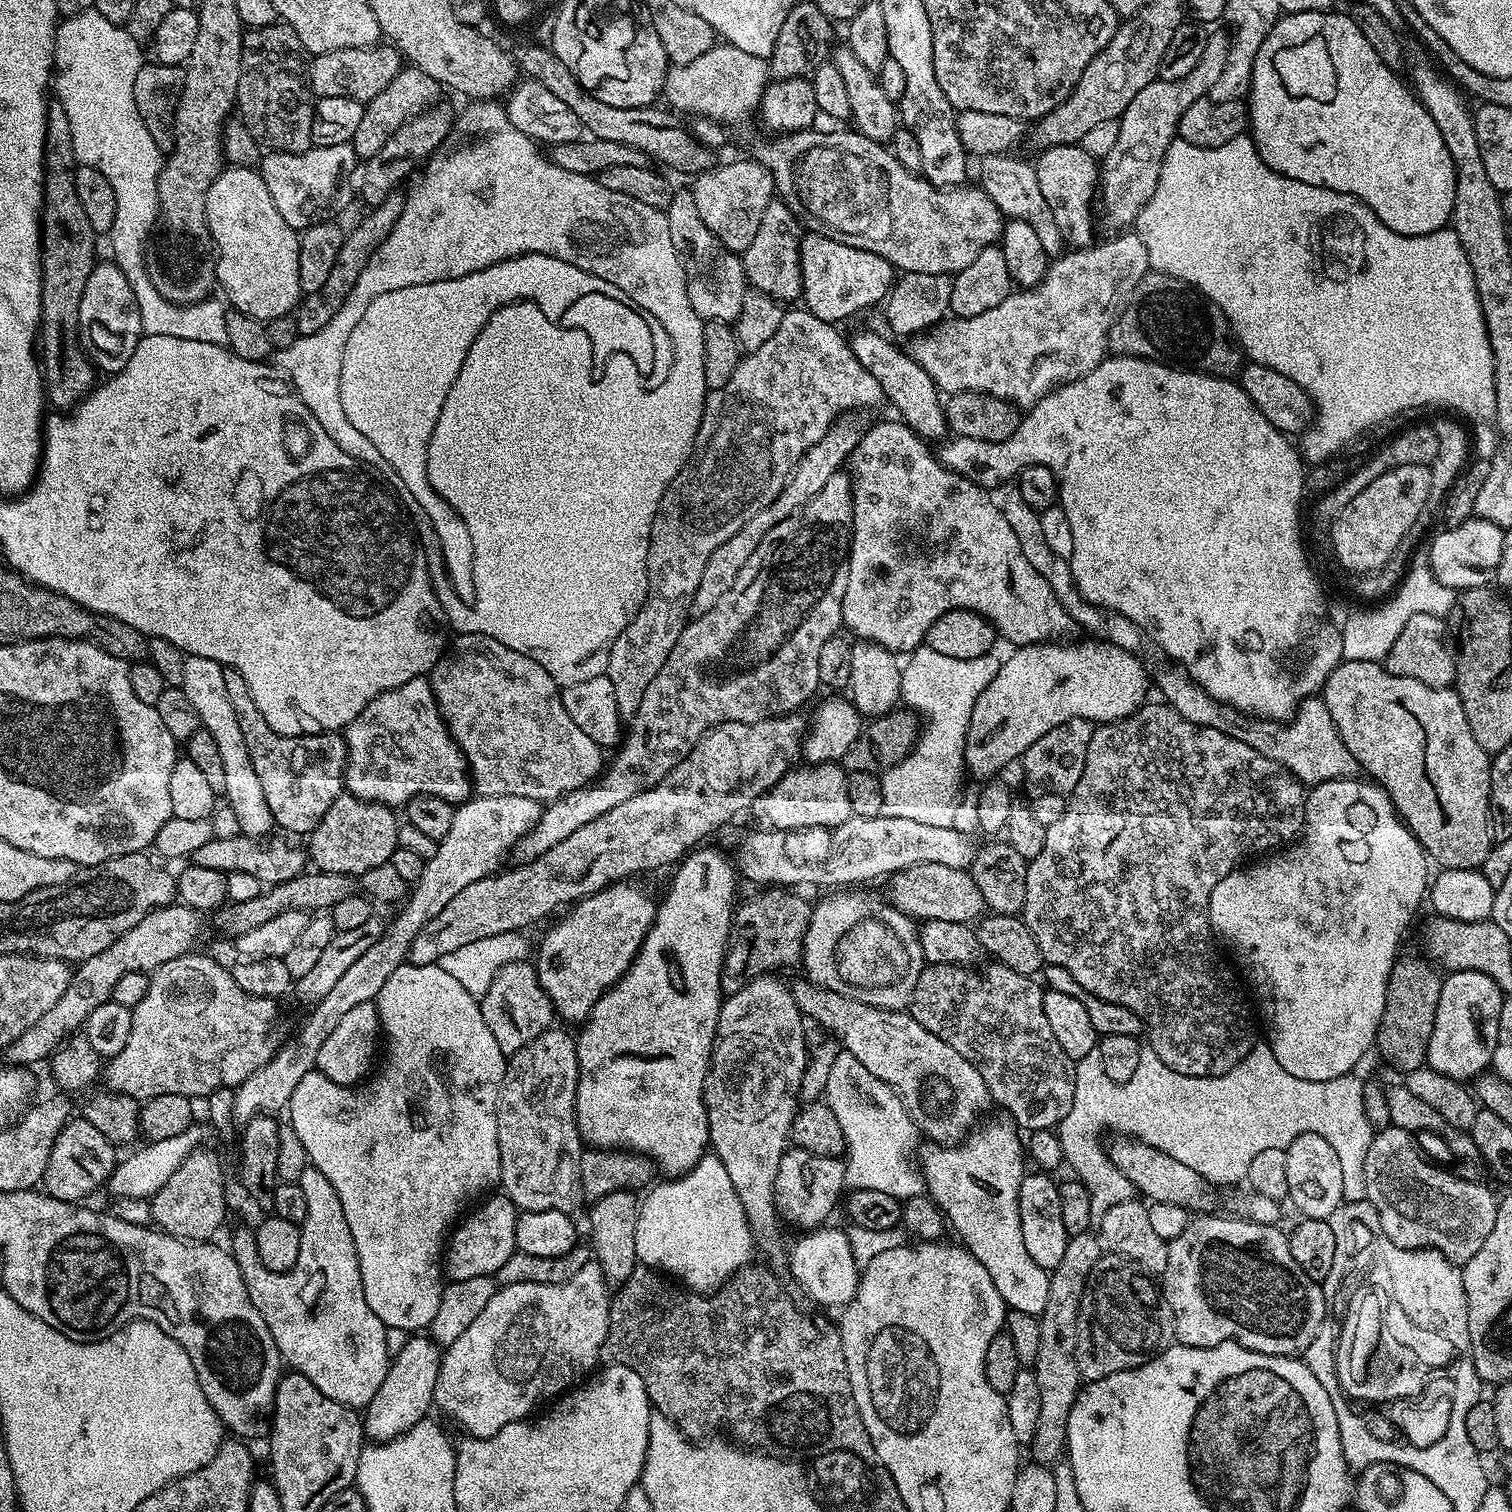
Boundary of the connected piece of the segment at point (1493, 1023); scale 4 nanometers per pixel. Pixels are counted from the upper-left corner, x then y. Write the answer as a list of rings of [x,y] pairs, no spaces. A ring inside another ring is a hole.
[[[1474,970],[1448,972],[1440,986],[1438,1014],[1434,1018],[1434,1034],[1430,1034],[1427,1067],[1461,1082],[1471,1081],[1492,1063],[1494,1046],[1498,1042],[1498,1018],[1506,996],[1490,977]]]

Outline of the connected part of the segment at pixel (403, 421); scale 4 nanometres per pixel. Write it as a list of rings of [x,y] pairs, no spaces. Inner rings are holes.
[[[525,252],[523,256],[513,256],[510,260],[503,260],[462,278],[402,286],[402,290],[378,294],[378,298],[374,298],[374,302],[366,306],[362,322],[354,326],[354,334],[350,334],[342,358],[342,410],[346,410],[350,426],[354,426],[354,430],[360,431],[364,437],[370,438],[374,450],[380,451],[382,458],[390,462],[394,475],[406,482],[408,492],[414,494],[424,512],[435,519],[436,529],[441,537],[440,548],[447,551],[450,561],[452,552],[456,552],[456,536],[467,537],[468,531],[459,513],[454,511],[450,502],[442,498],[441,490],[436,489],[426,471],[427,447],[430,446],[438,414],[442,412],[442,402],[446,402],[446,394],[450,393],[450,386],[454,385],[454,378],[458,377],[474,338],[478,338],[482,326],[496,311],[502,306],[516,303],[517,300],[531,300],[555,324],[566,318],[574,302],[592,304],[593,313],[602,314],[608,309],[608,304],[602,303],[602,294],[596,292],[598,286],[602,286],[600,280],[593,279],[592,274],[586,270],[578,270],[578,266],[570,266],[570,262],[544,256],[541,252]],[[582,288],[589,288],[591,294],[582,296]]]

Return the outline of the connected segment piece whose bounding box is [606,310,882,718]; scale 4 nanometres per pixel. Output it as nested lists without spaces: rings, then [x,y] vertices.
[[[807,310],[785,311],[782,326],[758,350],[747,353],[734,370],[726,386],[714,388],[704,397],[704,413],[698,426],[696,441],[692,447],[686,466],[666,486],[662,502],[652,519],[652,533],[646,566],[648,567],[648,593],[630,626],[614,638],[608,649],[608,671],[610,686],[614,688],[614,698],[621,717],[635,716],[646,686],[654,682],[658,670],[666,662],[670,650],[680,637],[690,616],[694,590],[702,578],[702,566],[710,559],[710,554],[731,538],[758,510],[770,506],[774,498],[784,488],[796,463],[827,434],[828,429],[841,419],[851,408],[868,408],[881,403],[880,384],[854,358],[852,345],[847,339],[840,340],[840,332],[835,323],[818,318]]]

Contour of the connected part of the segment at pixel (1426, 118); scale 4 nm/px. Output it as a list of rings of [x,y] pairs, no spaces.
[[[1329,10],[1327,12],[1289,12],[1281,15],[1279,19],[1273,23],[1271,30],[1266,34],[1266,38],[1262,42],[1262,46],[1258,50],[1258,58],[1254,58],[1254,74],[1252,75],[1252,91],[1247,97],[1246,103],[1248,106],[1248,119],[1250,121],[1250,135],[1253,140],[1256,141],[1256,148],[1260,151],[1264,161],[1274,169],[1278,174],[1282,174],[1286,178],[1294,178],[1298,182],[1306,182],[1310,186],[1322,186],[1323,188],[1329,188],[1335,192],[1341,192],[1347,196],[1354,196],[1357,200],[1368,207],[1377,218],[1379,218],[1383,224],[1390,230],[1394,230],[1398,234],[1403,236],[1421,236],[1422,234],[1430,234],[1431,232],[1437,232],[1440,228],[1445,227],[1451,221],[1452,207],[1454,206],[1454,198],[1456,197],[1456,167],[1450,156],[1450,150],[1446,148],[1446,142],[1442,142],[1442,134],[1438,130],[1438,126],[1434,126],[1434,118],[1430,118],[1430,114],[1424,108],[1424,103],[1416,97],[1415,91],[1407,83],[1404,84],[1401,77],[1386,66],[1386,63],[1382,62],[1382,58],[1374,52],[1374,47],[1370,46],[1370,43],[1366,42],[1365,35],[1359,30],[1355,22],[1352,21],[1348,14],[1336,12],[1337,10]]]

